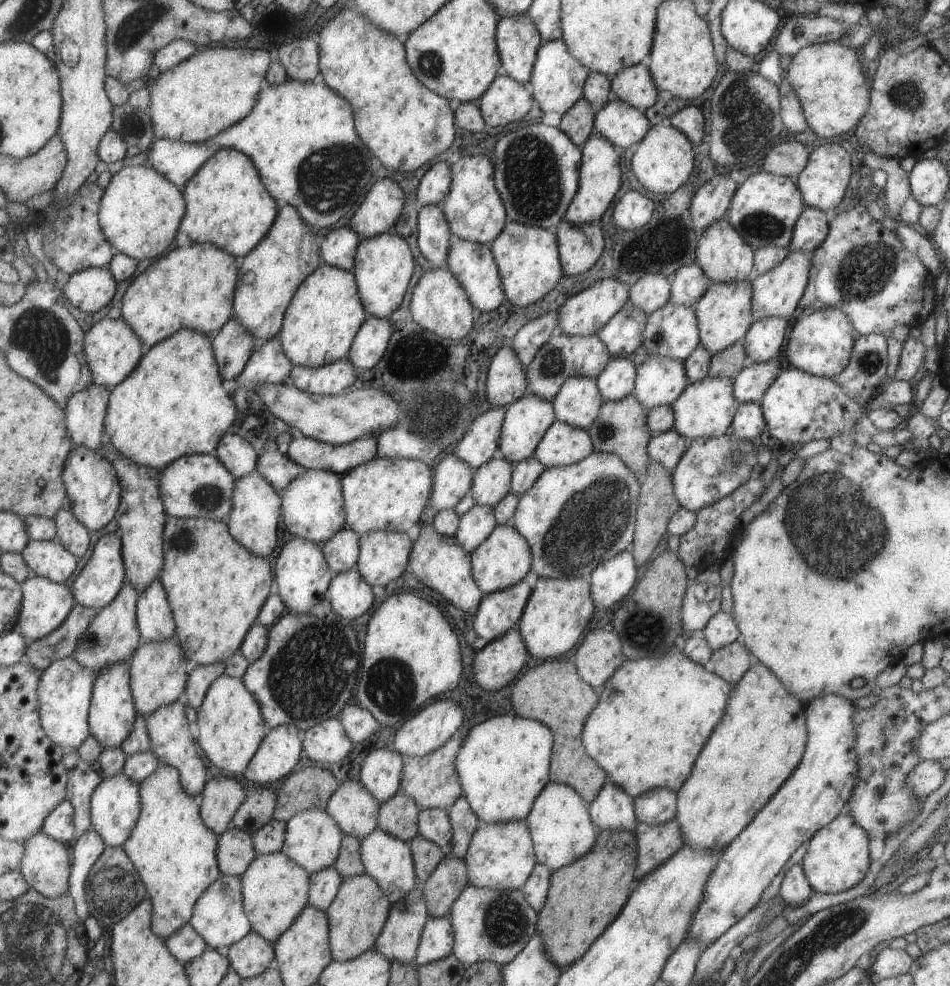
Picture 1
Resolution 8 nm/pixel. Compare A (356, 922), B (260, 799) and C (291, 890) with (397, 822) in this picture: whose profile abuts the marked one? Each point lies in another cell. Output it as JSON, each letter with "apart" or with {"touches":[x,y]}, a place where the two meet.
{"A":"apart","B":"apart","C":"apart"}

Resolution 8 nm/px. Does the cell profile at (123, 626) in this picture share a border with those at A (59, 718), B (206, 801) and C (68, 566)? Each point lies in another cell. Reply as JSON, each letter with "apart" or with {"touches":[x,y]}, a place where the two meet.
{"A":{"touches":[82,665]},"B":"apart","C":"apart"}

